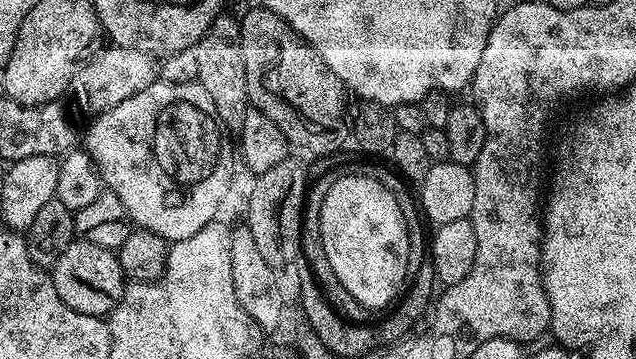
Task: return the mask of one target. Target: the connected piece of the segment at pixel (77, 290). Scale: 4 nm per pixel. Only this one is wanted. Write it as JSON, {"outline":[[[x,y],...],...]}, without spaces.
{"outline":[[[75,241],[60,253],[60,261],[52,269],[52,278],[56,285],[56,293],[60,293],[60,301],[76,313],[85,315],[109,316],[114,306],[124,297],[128,280],[126,274],[120,269],[117,254],[100,245],[92,245]]]}

